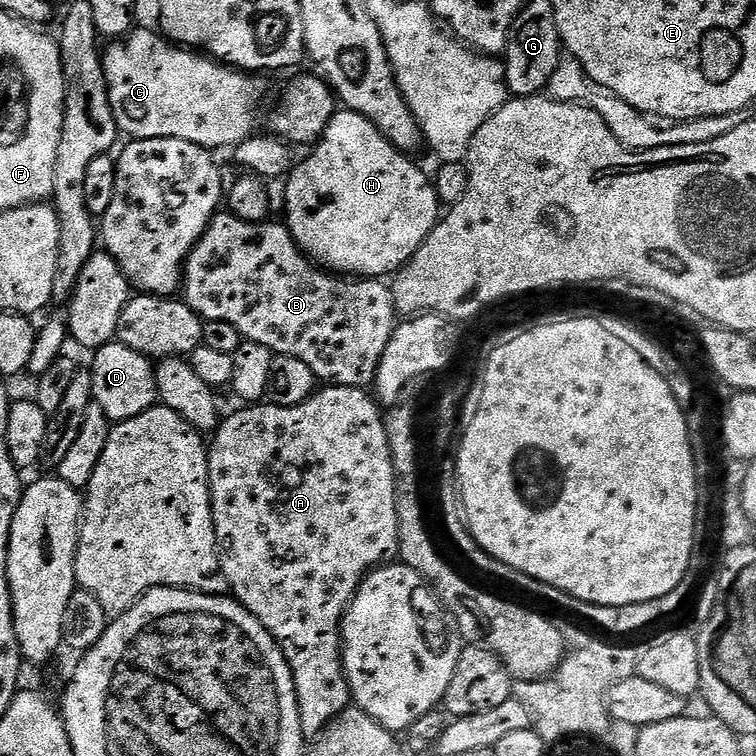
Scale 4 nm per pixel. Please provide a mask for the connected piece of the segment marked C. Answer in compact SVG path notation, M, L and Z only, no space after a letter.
M140 26L133 27L123 42L109 43L102 55L110 106L114 110L117 129L123 135L125 132L125 137L134 140L182 138L209 150L232 150L257 131L256 115L264 100L264 84L259 75L245 75L243 71L219 63L199 51L169 42L159 31L151 32Z

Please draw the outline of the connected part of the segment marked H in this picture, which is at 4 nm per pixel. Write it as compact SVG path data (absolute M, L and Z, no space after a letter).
M336 111L319 143L309 152L312 153L287 177L283 210L283 215L288 216L286 227L301 252L319 267L348 278L388 278L399 273L442 216L442 205L429 173L427 176L412 161L415 159L396 149L360 112Z

